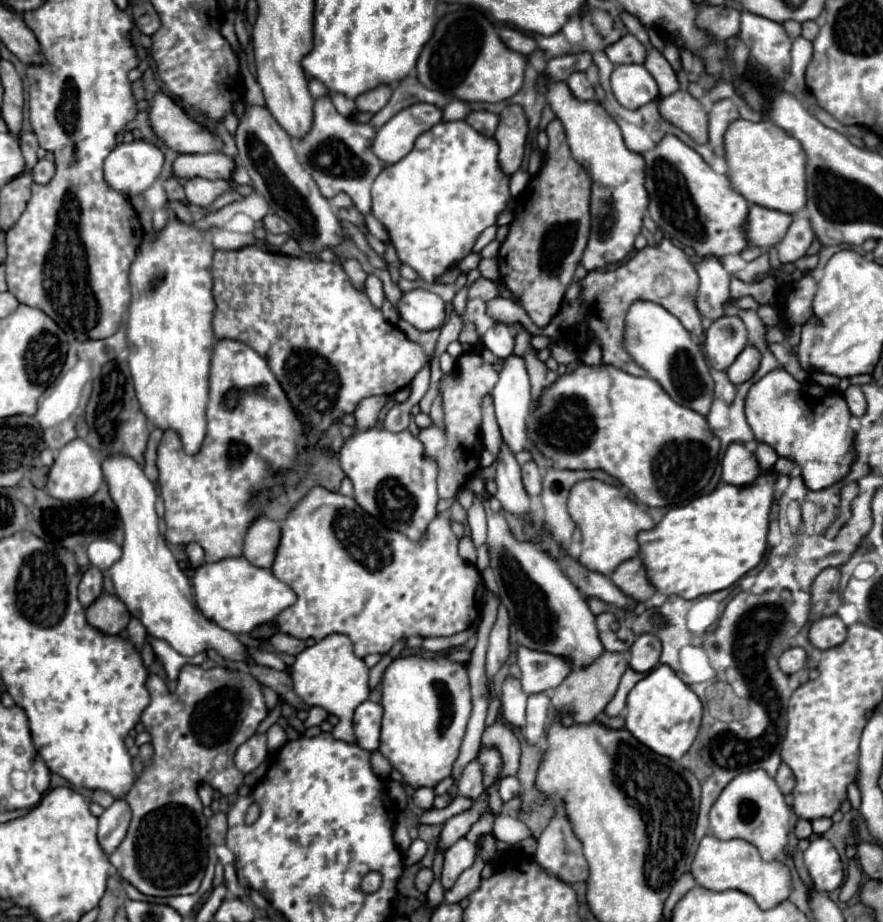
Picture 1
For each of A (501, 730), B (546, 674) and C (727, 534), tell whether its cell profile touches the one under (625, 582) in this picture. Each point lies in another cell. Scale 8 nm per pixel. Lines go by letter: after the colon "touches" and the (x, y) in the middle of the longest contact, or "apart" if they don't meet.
A: apart
B: apart
C: touches (647, 575)

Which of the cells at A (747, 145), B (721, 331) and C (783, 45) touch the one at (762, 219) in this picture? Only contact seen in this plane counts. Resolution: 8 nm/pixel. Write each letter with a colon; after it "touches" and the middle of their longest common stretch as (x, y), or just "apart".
A: touches (773, 209)
B: apart
C: apart

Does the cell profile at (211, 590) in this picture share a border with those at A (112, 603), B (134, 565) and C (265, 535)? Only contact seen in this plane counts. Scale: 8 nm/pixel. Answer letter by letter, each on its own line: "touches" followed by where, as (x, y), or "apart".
A: apart
B: touches (204, 615)
C: touches (254, 564)

